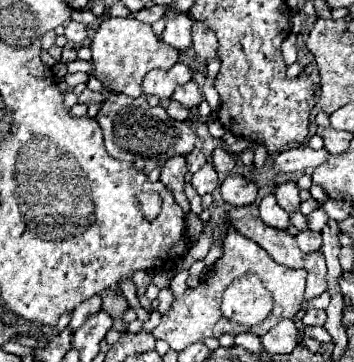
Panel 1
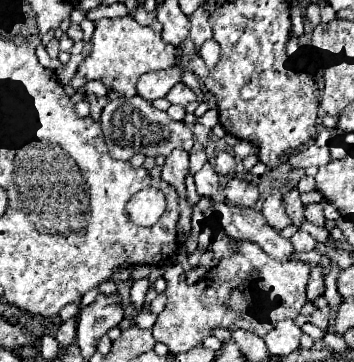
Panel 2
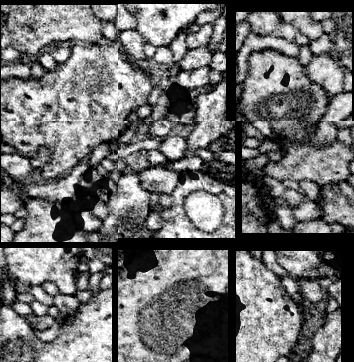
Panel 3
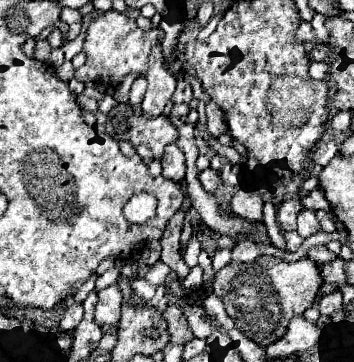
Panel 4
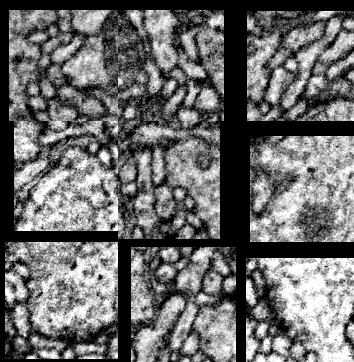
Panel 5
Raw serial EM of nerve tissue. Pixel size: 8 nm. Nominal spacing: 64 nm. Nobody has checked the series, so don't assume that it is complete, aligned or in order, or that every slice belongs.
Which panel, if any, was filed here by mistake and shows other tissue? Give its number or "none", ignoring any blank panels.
none

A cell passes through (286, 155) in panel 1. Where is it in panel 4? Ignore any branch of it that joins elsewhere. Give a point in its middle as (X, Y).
(327, 151)

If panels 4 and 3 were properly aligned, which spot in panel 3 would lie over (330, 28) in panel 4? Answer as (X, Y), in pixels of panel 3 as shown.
(17, 40)

